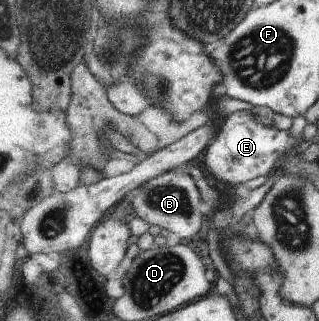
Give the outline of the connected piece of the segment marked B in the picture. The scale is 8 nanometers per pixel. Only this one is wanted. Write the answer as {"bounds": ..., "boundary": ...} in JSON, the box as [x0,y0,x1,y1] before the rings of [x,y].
{"bounds":[131,170,203,240],"boundary":[[[170,170],[155,178],[150,178],[150,181],[136,188],[131,194],[133,195],[131,207],[135,210],[136,216],[147,221],[152,228],[168,229],[170,232],[176,233],[181,239],[187,238],[187,240],[200,231],[202,212],[198,211],[197,206],[202,205],[203,196],[197,186],[195,174],[178,173],[178,171]]]}

